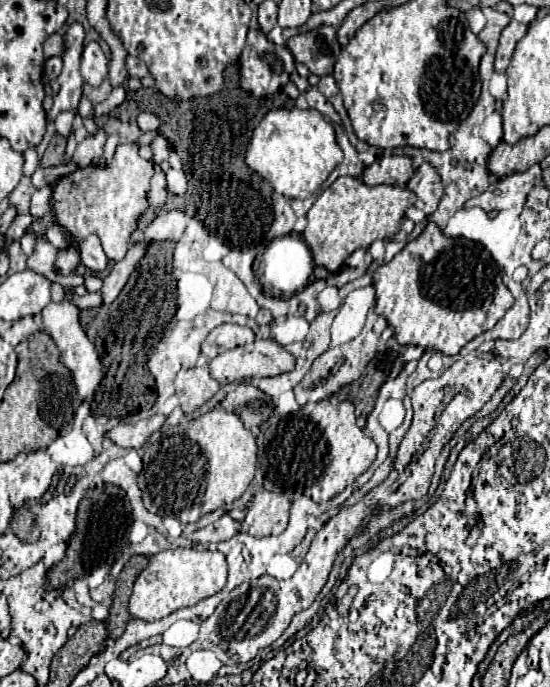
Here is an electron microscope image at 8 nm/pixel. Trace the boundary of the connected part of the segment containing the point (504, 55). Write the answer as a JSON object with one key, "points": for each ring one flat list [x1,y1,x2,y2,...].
{"points":[[512,20,504,30,502,30,502,36,500,36,500,44,498,44,498,50,496,50,496,62,494,62,494,70,496,72,504,72,510,64,510,58,512,58,512,52,514,52,514,46,516,42,526,34,528,26,526,24,520,24,516,20]]}

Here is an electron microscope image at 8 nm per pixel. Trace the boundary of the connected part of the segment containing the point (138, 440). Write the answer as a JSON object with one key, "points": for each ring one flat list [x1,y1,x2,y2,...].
{"points":[[156,414,152,418,134,422,134,424,118,424,112,430,106,432,106,436,118,444,120,448,140,448,156,430,160,430,160,426,164,424,164,416]]}

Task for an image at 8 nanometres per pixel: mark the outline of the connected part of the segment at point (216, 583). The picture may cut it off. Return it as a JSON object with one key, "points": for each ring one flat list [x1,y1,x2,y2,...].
{"points":[[194,548,162,550,150,556,148,566,134,582,134,590,130,596,130,614,134,618,154,622,180,608,194,606,226,586,226,572,228,572,226,558,218,550,204,552,198,552]]}

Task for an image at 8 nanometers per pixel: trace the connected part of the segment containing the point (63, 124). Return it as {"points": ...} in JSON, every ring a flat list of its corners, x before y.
{"points":[[60,112,60,114,56,116,56,120,54,120,56,132,62,134,64,138,68,138,70,132,72,132,72,120,74,120,74,114,76,114,76,112]]}

